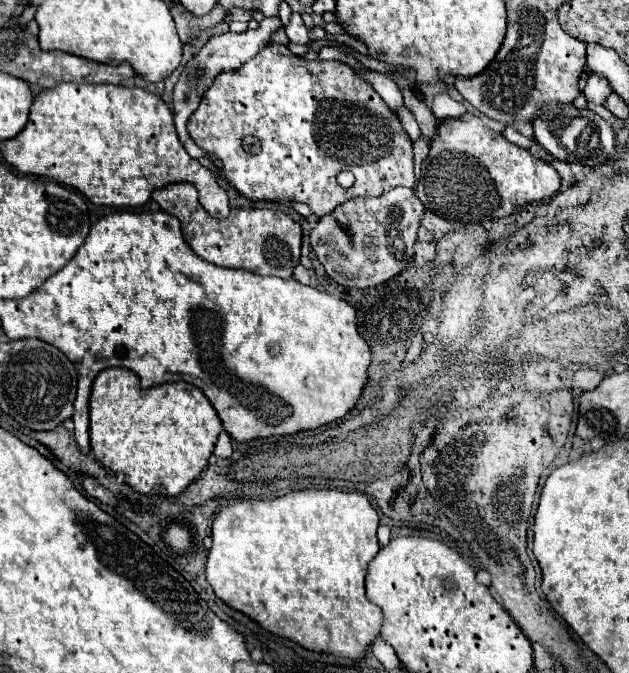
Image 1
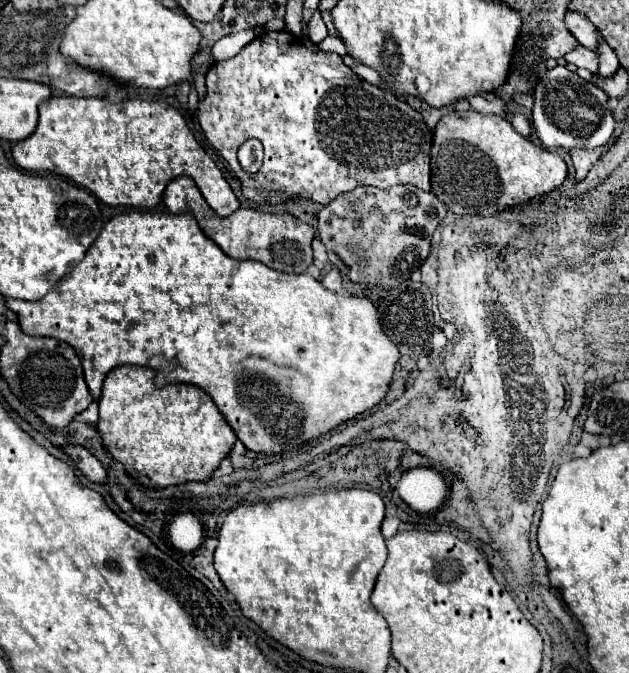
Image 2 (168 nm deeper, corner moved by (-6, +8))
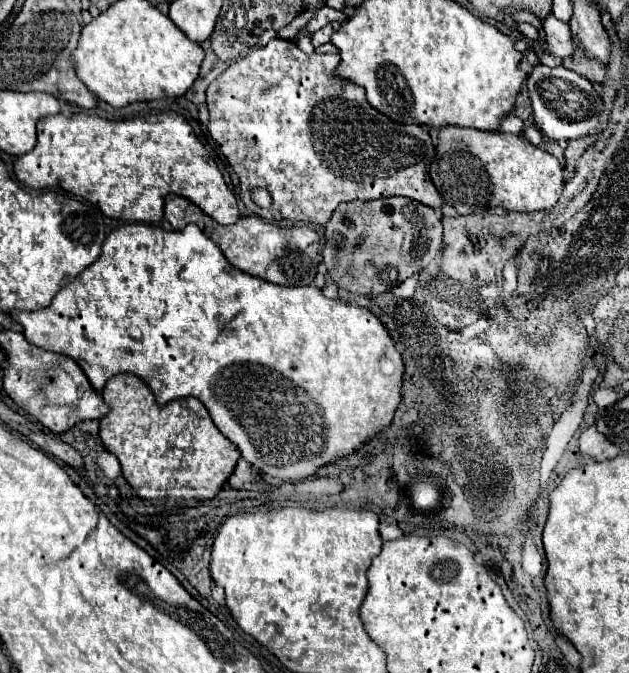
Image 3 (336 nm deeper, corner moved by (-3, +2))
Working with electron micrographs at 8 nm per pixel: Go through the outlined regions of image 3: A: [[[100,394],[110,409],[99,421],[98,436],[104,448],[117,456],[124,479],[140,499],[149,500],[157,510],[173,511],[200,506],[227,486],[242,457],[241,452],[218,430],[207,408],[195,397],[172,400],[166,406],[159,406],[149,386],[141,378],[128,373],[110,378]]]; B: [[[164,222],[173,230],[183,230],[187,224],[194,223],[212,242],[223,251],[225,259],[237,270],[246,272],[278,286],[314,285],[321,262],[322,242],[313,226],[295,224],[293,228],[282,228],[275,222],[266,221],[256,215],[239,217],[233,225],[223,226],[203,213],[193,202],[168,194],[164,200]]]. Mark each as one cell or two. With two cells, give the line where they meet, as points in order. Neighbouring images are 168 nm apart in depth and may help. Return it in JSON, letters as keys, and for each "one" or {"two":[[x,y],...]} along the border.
{"A":"one","B":"one"}

